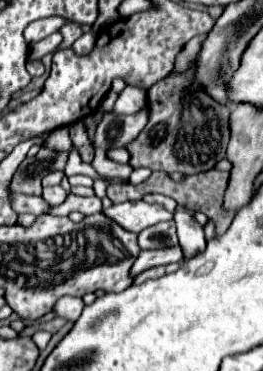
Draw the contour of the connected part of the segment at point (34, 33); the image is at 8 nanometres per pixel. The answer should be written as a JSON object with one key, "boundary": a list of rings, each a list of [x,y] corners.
{"boundary":[[[46,17],[46,19],[38,19],[34,23],[30,23],[26,29],[24,29],[24,39],[28,45],[34,45],[42,39],[46,39],[48,35],[56,33],[64,23],[68,23],[66,19],[58,19],[58,17]]]}

